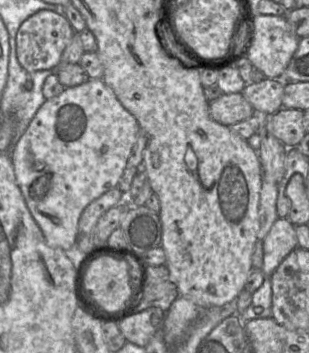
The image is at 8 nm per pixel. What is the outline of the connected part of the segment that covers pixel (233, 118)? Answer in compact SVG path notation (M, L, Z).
M231 93L209 102L209 114L217 123L230 126L250 118L255 110L242 93Z

